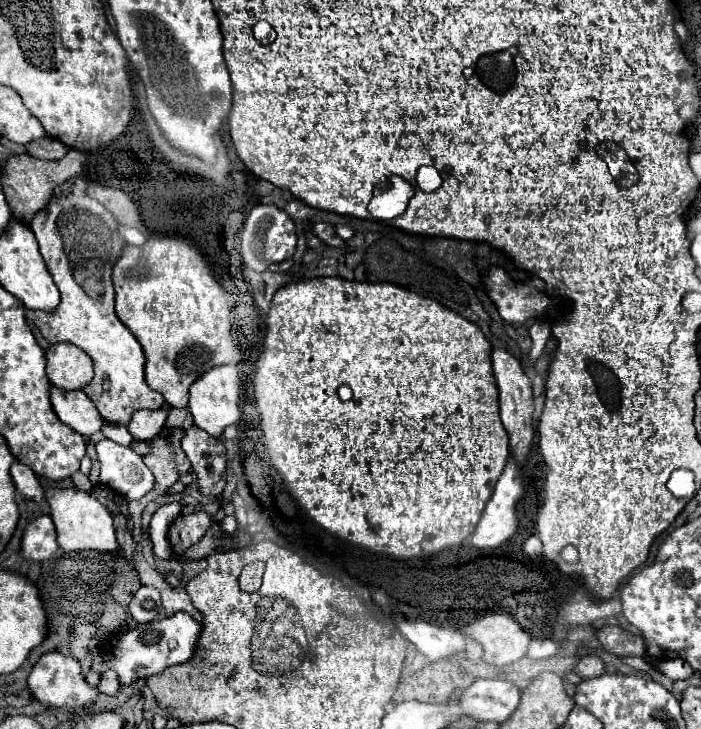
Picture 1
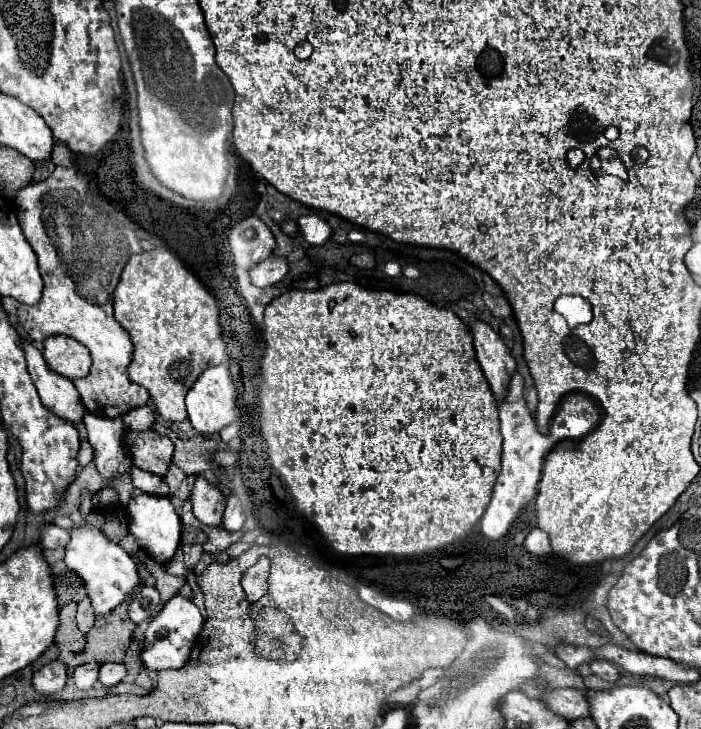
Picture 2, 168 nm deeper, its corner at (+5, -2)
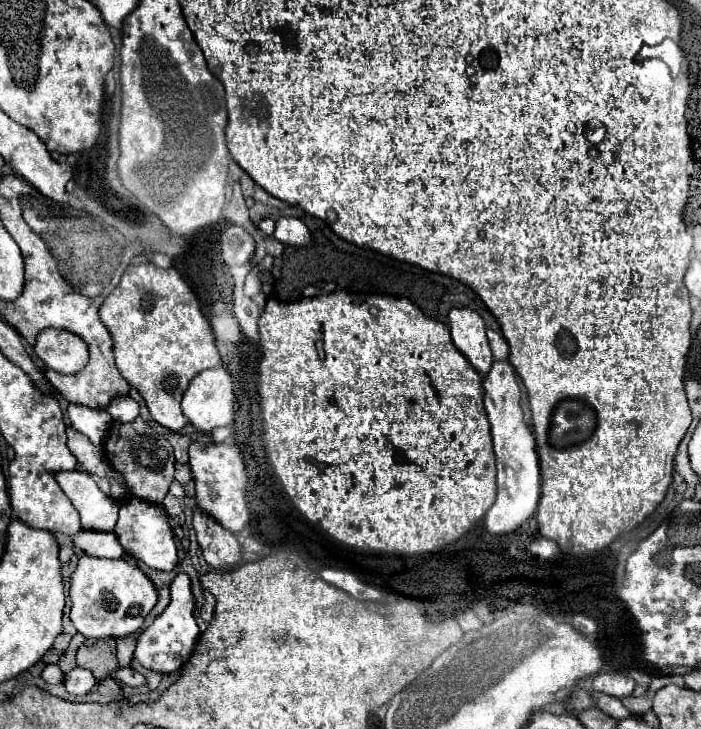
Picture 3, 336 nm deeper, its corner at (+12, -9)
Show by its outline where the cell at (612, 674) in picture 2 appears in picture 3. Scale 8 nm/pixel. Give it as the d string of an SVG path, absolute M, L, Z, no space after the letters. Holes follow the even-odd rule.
M600 672L598 676L594 676L592 688L596 692L602 692L614 698L626 698L626 696L632 696L636 682L620 672Z

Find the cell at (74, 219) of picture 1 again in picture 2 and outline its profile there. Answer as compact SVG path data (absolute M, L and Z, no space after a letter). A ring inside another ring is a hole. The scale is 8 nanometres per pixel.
M57 167L47 181L31 183L25 189L21 189L15 197L15 205L17 205L19 225L21 225L29 245L37 253L39 271L41 271L45 289L43 289L41 301L33 307L23 305L11 297L3 297L1 301L3 301L5 311L9 315L15 315L19 319L19 323L23 325L23 329L29 333L29 337L35 341L45 341L47 337L53 337L53 335L67 335L67 337L73 337L75 341L83 343L89 349L91 359L93 359L91 371L87 377L73 381L81 395L81 401L89 413L115 419L115 417L123 417L131 409L147 405L149 393L141 385L133 383L127 373L127 369L133 361L131 337L113 317L113 291L117 287L119 275L121 275L125 263L129 261L129 257L143 251L139 245L139 239L115 215L105 213L103 209L95 207L89 201L87 179L77 169Z

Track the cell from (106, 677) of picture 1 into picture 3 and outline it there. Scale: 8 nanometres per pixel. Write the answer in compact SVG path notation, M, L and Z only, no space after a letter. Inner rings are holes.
M120 668L116 674L112 674L112 678L120 678L126 686L144 686L146 684L146 678L132 668Z

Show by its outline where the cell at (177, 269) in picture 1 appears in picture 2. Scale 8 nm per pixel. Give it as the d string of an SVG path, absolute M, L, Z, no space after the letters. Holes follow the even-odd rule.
M153 249L129 257L113 293L113 307L115 319L127 329L135 347L129 377L149 391L163 419L183 421L187 417L183 399L195 379L209 367L229 363L215 297L173 253Z

